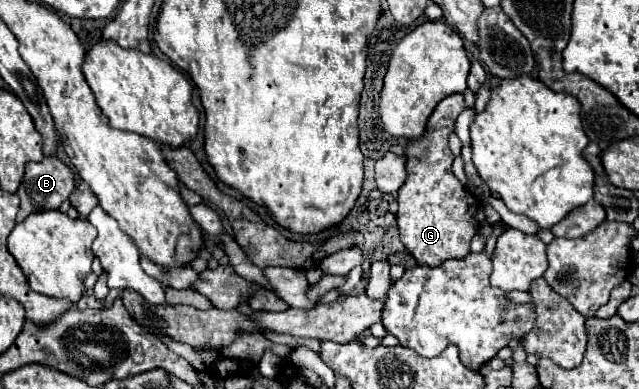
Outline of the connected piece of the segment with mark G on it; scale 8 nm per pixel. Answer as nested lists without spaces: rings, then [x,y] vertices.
[[[461,93],[445,97],[431,113],[425,135],[411,141],[405,149],[407,181],[399,189],[397,197],[397,225],[403,245],[417,259],[419,265],[437,267],[443,261],[467,257],[471,253],[469,241],[481,227],[479,221],[465,221],[469,213],[469,191],[451,171],[453,153],[447,145],[447,137],[455,127],[455,119],[465,107],[467,105]]]

